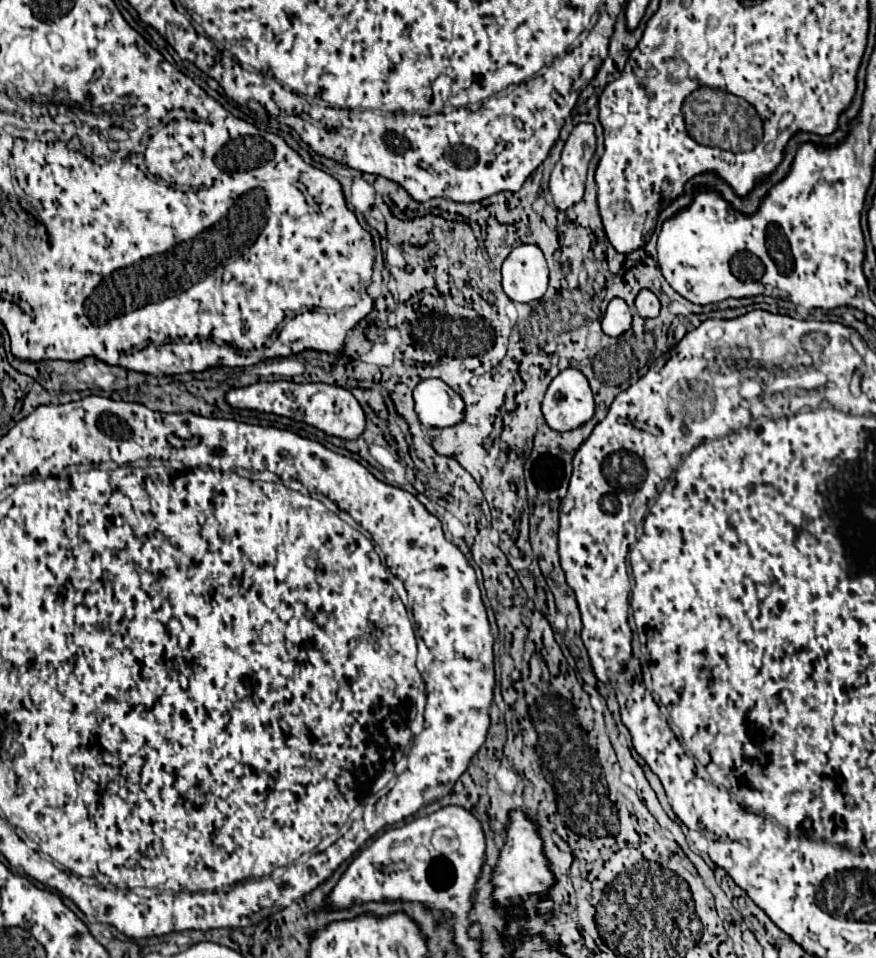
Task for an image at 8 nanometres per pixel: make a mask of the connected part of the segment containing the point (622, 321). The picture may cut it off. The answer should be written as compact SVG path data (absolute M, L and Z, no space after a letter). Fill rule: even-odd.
M614 297L608 303L608 309L604 313L602 331L610 337L620 337L624 331L630 329L630 323L632 323L632 315L630 315L626 301L620 297Z

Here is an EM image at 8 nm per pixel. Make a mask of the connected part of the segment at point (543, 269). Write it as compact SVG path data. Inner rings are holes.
M518 245L502 263L504 293L518 303L536 301L548 289L548 267L538 245Z

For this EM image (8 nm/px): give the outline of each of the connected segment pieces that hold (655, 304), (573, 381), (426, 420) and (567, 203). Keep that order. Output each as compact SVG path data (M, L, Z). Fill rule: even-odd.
M642 289L638 295L636 295L636 309L642 317L658 317L660 313L660 301L658 297L648 291L648 289Z
M578 369L560 371L542 401L546 423L554 431L576 429L594 417L594 397L588 379Z
M426 379L414 389L416 413L426 427L450 427L464 421L464 399L440 379Z
M578 123L572 129L562 149L562 155L550 175L550 193L556 209L566 211L568 207L572 207L582 199L586 171L594 155L594 149L596 149L594 125Z

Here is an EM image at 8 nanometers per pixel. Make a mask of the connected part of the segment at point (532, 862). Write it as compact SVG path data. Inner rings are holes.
M520 811L510 813L510 825L506 833L506 843L500 853L500 861L494 869L494 893L492 899L502 905L502 901L520 901L532 893L540 893L554 883L550 869L546 869L546 857L542 857L542 841L538 837L538 827L534 821L524 817Z

